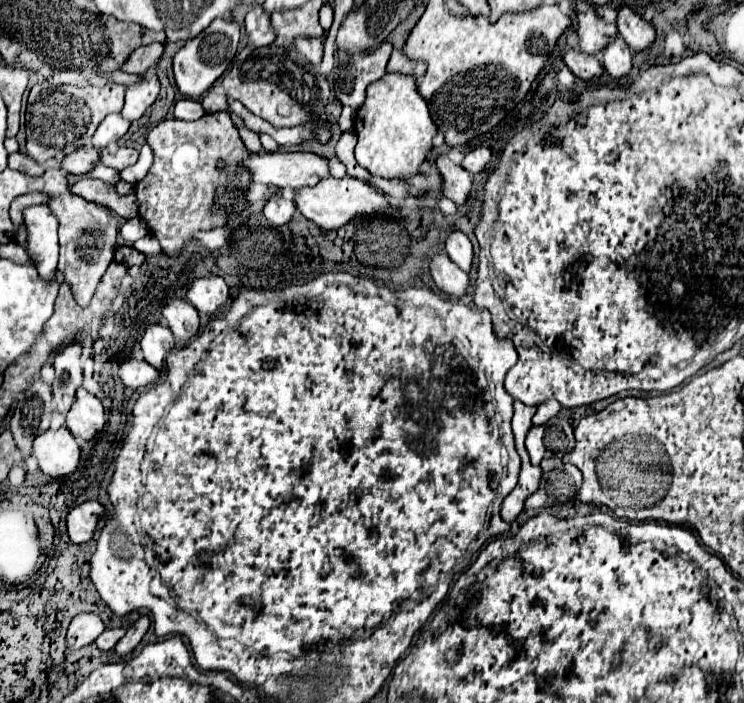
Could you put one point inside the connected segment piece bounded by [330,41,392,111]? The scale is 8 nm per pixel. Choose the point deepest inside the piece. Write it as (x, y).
(349, 80)

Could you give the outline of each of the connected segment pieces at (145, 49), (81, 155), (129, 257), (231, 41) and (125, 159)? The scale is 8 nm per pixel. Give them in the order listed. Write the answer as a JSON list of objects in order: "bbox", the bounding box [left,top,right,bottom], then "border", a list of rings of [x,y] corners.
[{"bbox":[122,43,164,75],"border":[[[162,43],[142,45],[142,47],[138,47],[138,49],[134,49],[134,51],[130,53],[130,57],[126,59],[122,71],[144,75],[144,73],[148,71],[148,67],[152,67],[152,65],[158,63],[162,51],[164,51],[164,45],[162,45]]]},{"bbox":[62,145,98,175],"border":[[[84,145],[62,159],[62,169],[72,175],[86,175],[98,161],[98,151],[92,145]]]},{"bbox":[116,247,144,267],"border":[[[118,247],[118,249],[116,249],[116,259],[118,259],[120,263],[124,263],[126,267],[132,267],[132,265],[142,265],[144,255],[138,253],[138,251],[132,249],[132,247]]]},{"bbox":[172,19,240,99],"border":[[[214,19],[200,35],[186,41],[184,47],[180,47],[174,53],[174,61],[172,61],[174,79],[176,79],[176,87],[180,89],[180,93],[184,97],[198,99],[204,91],[208,91],[210,85],[226,71],[232,57],[236,55],[238,39],[240,39],[240,27],[236,21]]]},{"bbox":[100,147,138,171],"border":[[[118,147],[116,153],[110,153],[110,149],[100,149],[100,163],[106,167],[112,167],[116,171],[134,165],[138,161],[138,151],[130,147]]]}]

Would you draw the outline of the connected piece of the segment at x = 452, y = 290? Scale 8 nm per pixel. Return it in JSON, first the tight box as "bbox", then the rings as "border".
{"bbox":[430,253,468,299],"border":[[[436,253],[430,259],[430,273],[432,273],[432,279],[438,285],[438,289],[444,291],[446,295],[460,299],[466,293],[468,273],[458,269],[458,265],[454,265],[454,261],[450,261],[450,257],[446,257],[446,253]]]}

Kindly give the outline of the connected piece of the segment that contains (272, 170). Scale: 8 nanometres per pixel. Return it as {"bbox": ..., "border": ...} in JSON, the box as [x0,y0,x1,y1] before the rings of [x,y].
{"bbox":[240,151,328,189],"border":[[[260,151],[258,155],[250,155],[240,165],[250,173],[252,183],[264,183],[264,185],[272,185],[278,189],[284,189],[284,187],[298,189],[298,187],[316,185],[322,177],[328,175],[328,161],[314,153],[266,153],[266,151]]]}

